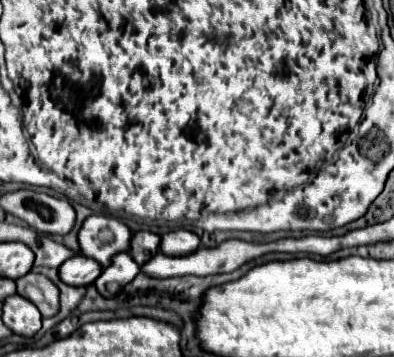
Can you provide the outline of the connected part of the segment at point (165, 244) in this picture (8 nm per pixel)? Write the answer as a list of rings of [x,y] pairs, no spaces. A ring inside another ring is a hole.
[[[176,230],[162,236],[160,252],[166,256],[186,256],[196,252],[200,246],[200,238],[188,230]]]

